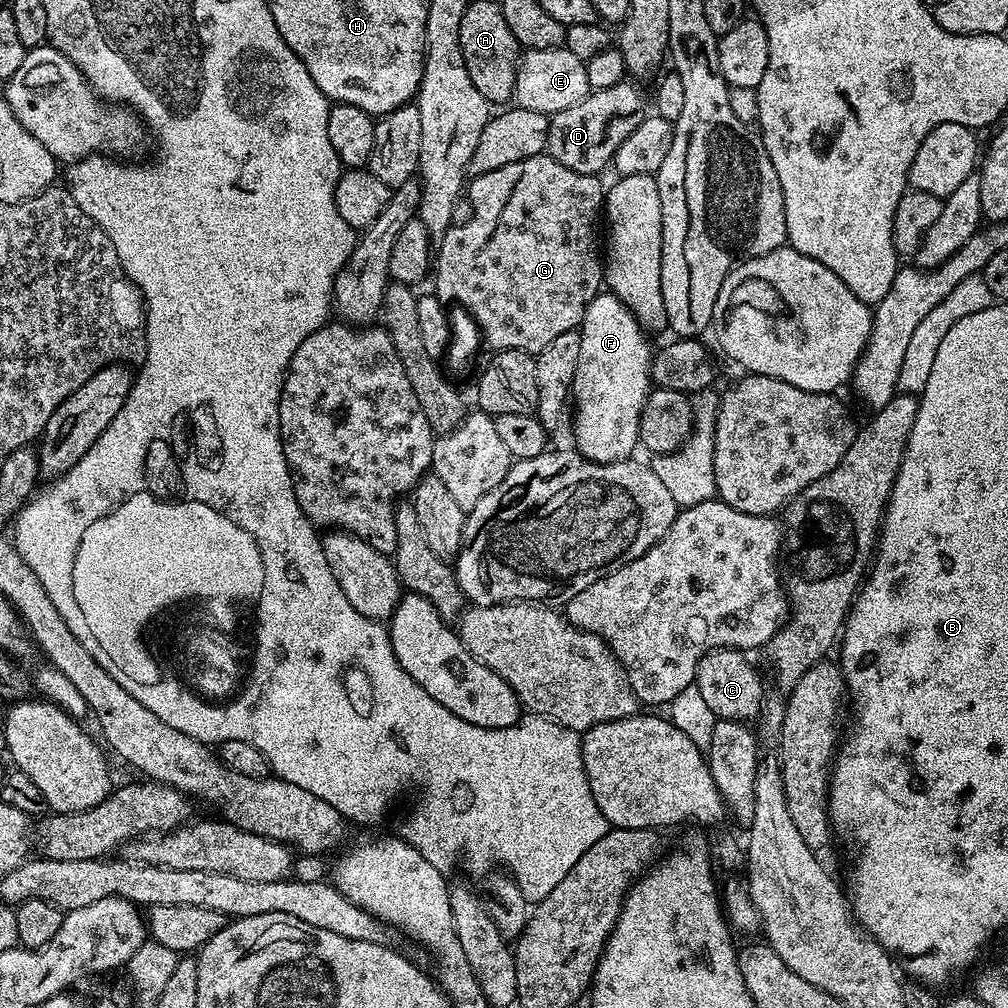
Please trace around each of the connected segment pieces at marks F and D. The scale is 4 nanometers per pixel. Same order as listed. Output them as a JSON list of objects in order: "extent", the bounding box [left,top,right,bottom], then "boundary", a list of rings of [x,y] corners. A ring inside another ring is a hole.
[{"extent":[571,290,653,464],"boundary":[[[607,290],[586,306],[578,331],[578,370],[571,395],[574,408],[576,404],[575,451],[596,464],[629,459],[640,444],[640,412],[650,391],[653,345],[648,345],[649,337],[629,308]]]},{"extent":[547,83,646,176],"boundary":[[[635,83],[632,84],[612,84],[601,92],[593,91],[582,102],[566,110],[551,113],[547,155],[562,162],[566,170],[574,170],[578,174],[594,176],[603,173],[603,168],[613,163],[613,157],[624,139],[646,117],[646,96],[635,88]]]}]

